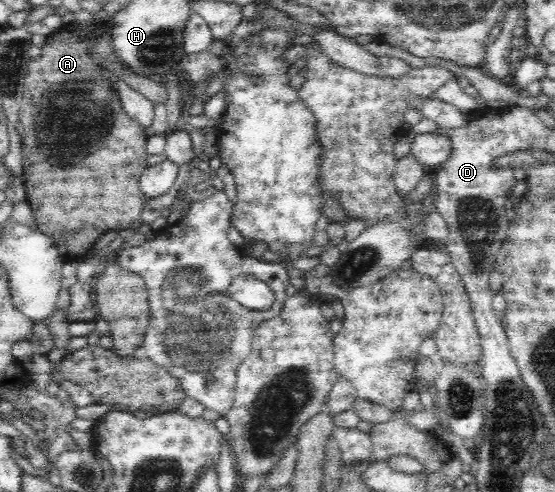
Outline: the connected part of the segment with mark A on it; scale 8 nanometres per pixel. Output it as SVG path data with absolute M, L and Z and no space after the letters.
M70 18L66 19L66 22L61 26L53 36L49 36L47 38L47 45L42 48L43 53L41 54L40 58L37 58L36 60L33 60L29 65L28 65L28 70L27 73L25 74L25 98L23 98L23 101L21 103L21 108L20 108L20 113L19 113L19 118L20 118L20 123L23 125L23 133L20 137L20 147L22 148L22 158L23 158L23 165L24 165L24 172L22 174L23 176L23 182L25 183L25 187L27 187L27 196L26 196L26 201L27 201L27 207L29 212L31 214L34 214L34 218L36 220L36 226L37 228L41 231L44 232L47 236L52 237L54 241L56 241L56 245L58 246L58 251L60 252L61 258L64 259L78 259L81 258L83 255L86 255L89 251L91 251L97 242L97 240L101 237L102 234L105 234L105 232L109 230L123 230L124 228L133 228L135 230L138 230L141 228L141 224L144 224L143 221L141 220L141 211L143 208L145 208L145 205L147 202L151 199L148 196L145 196L141 192L140 189L140 176L143 174L143 171L147 169L147 164L146 164L146 144L150 142L151 140L149 137L146 135L145 128L142 127L138 122L135 122L132 118L129 118L122 109L121 103L119 99L119 95L117 95L117 90L115 90L115 87L113 87L113 84L107 83L110 78L109 71L105 70L105 68L101 68L100 66L103 66L103 62L118 62L118 64L122 64L124 66L124 70L130 70L131 76L135 75L131 69L129 69L129 66L125 65L117 55L115 55L115 51L113 51L113 33L111 33L111 24L103 24L103 25L95 25L95 29L93 31L84 31L83 29L79 29L75 26L75 24L72 22Z

